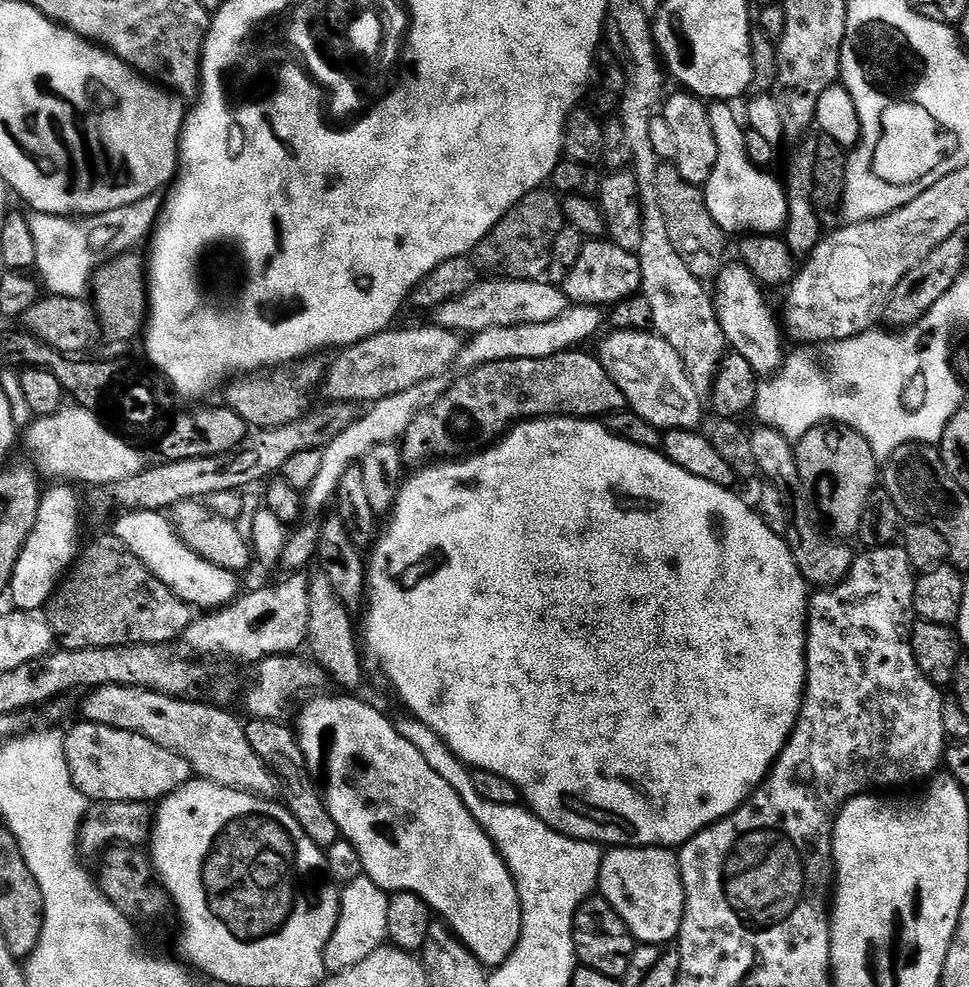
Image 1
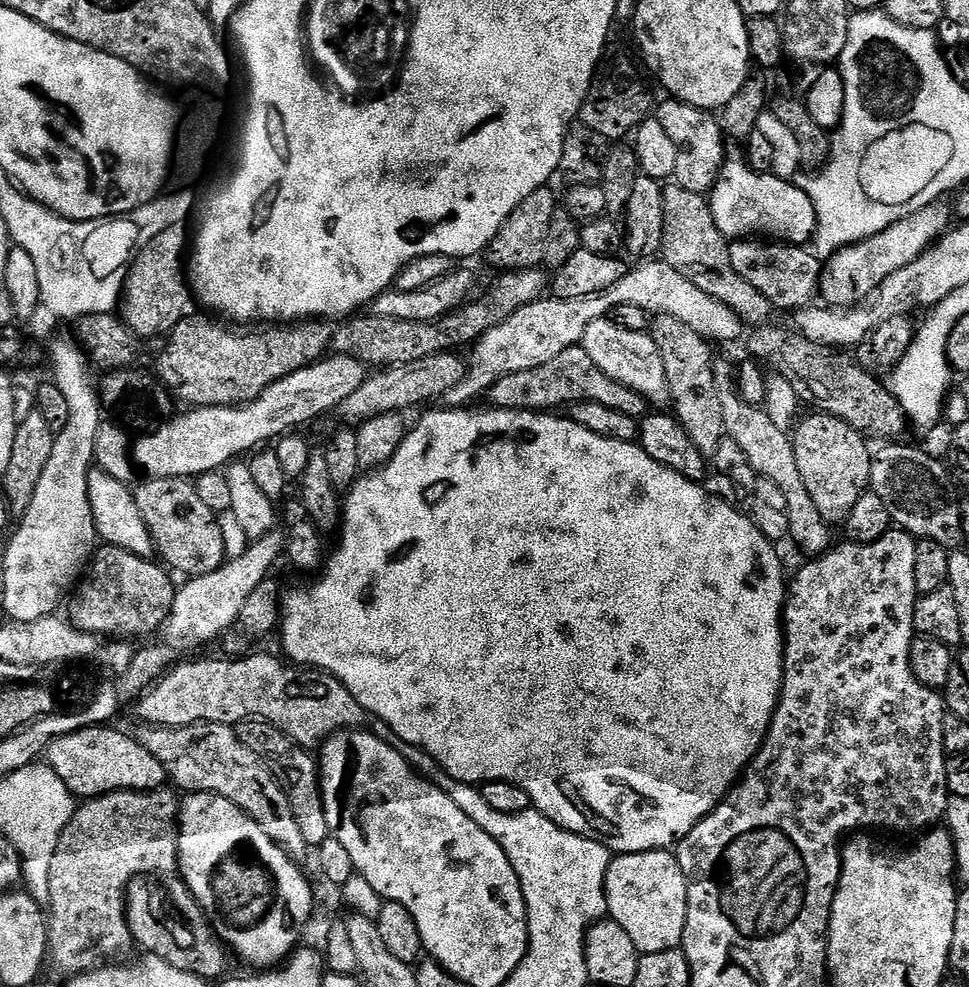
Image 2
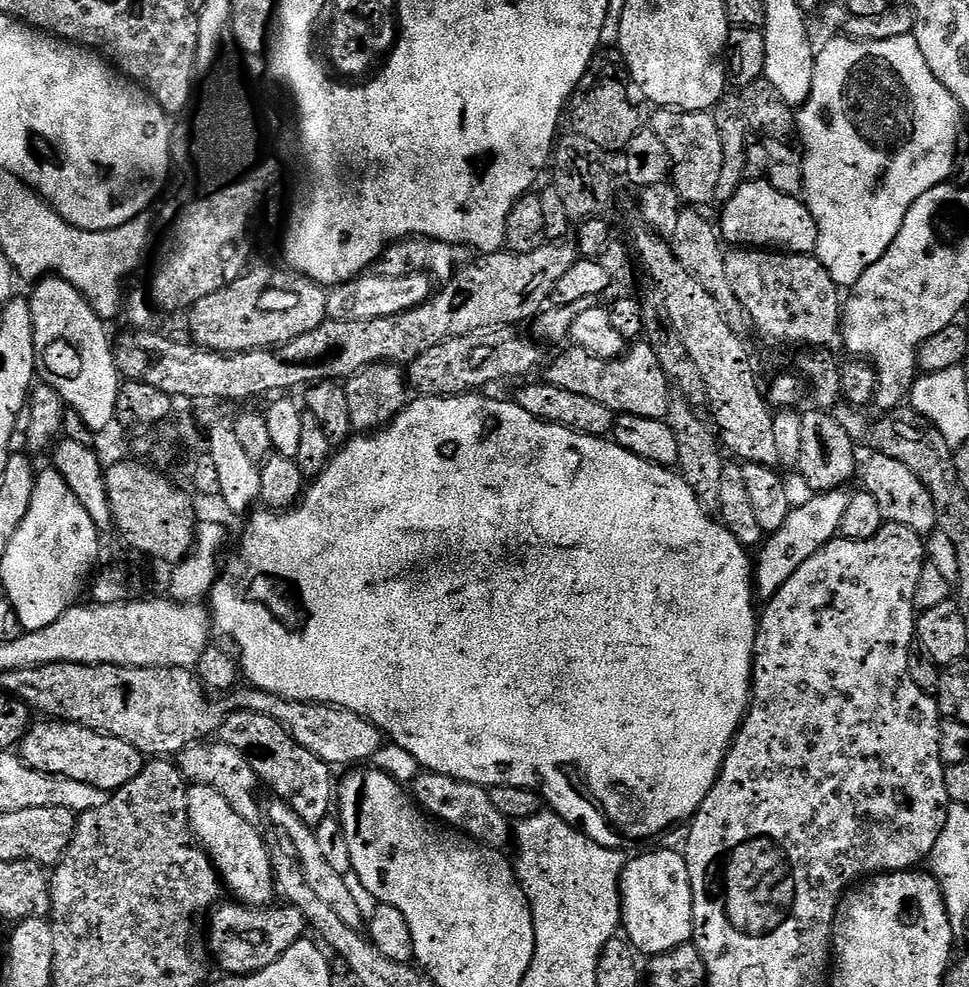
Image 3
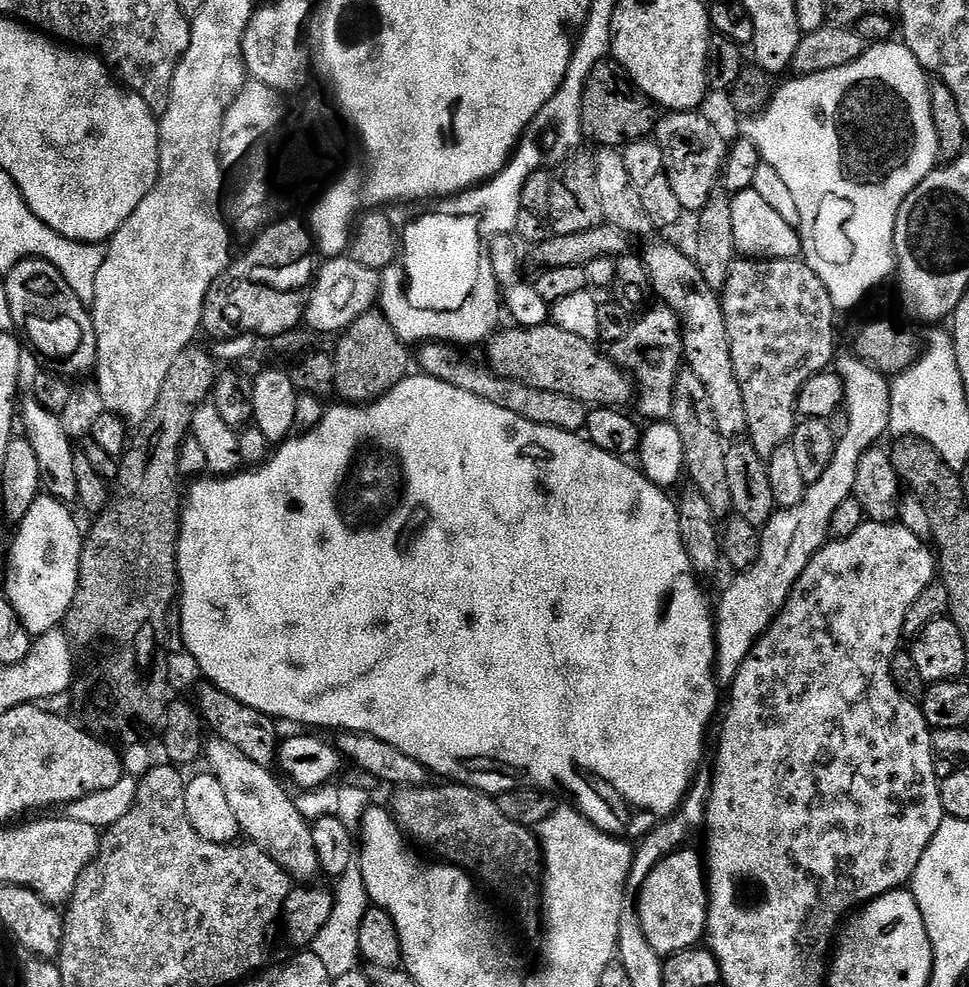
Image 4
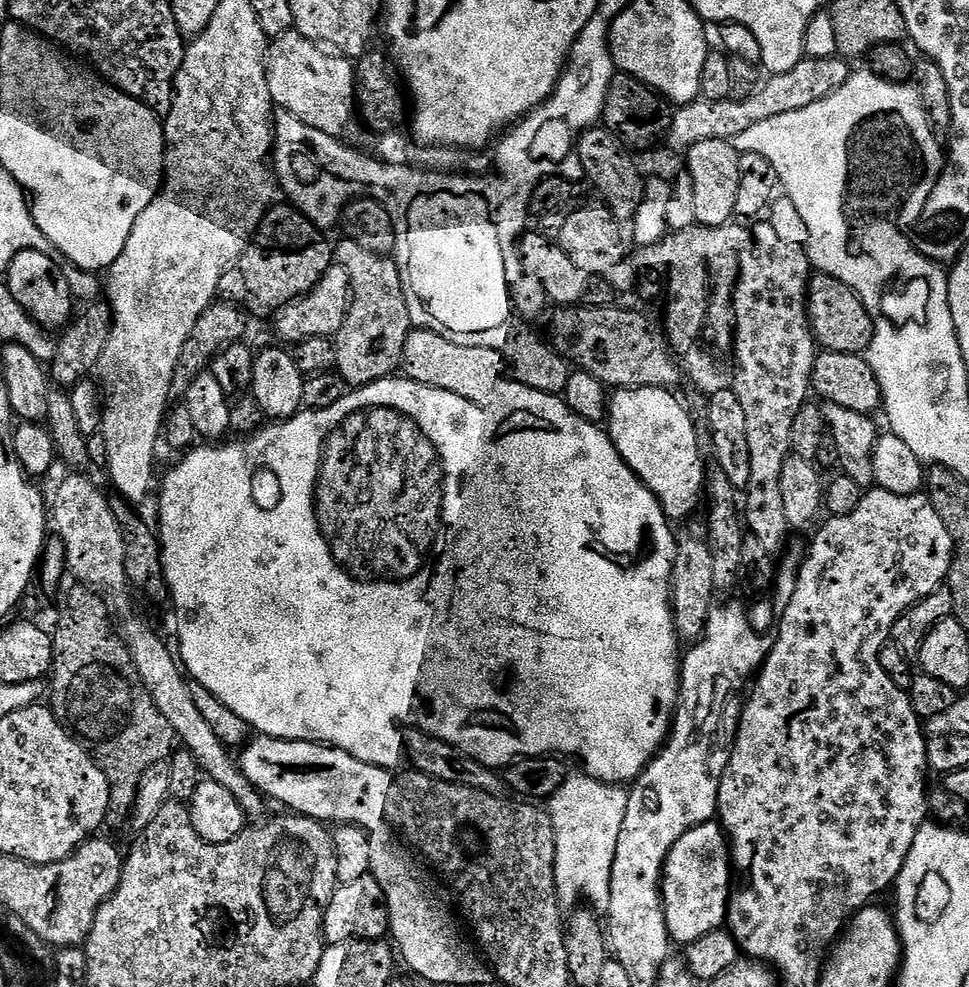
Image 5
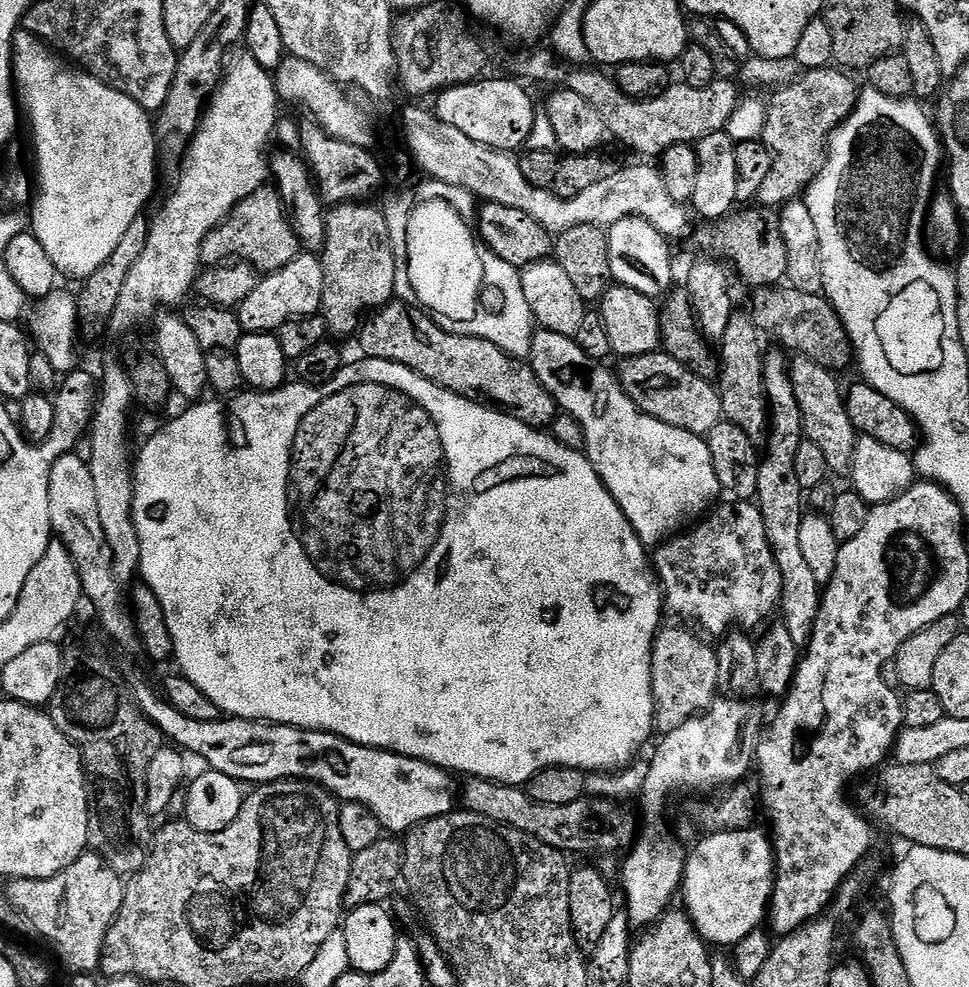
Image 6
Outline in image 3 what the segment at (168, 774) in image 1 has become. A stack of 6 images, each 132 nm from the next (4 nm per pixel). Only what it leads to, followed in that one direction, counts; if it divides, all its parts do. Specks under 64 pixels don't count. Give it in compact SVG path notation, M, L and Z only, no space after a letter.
M33 723L18 745L24 763L38 772L45 772L47 776L74 778L74 782L86 782L111 794L117 788L126 786L126 782L138 778L144 768L146 757L134 750L130 742L122 742L122 738L110 738L80 724L44 723L48 724Z

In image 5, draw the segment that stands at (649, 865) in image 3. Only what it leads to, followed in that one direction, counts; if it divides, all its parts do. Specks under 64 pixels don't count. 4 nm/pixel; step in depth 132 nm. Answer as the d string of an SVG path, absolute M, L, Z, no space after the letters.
M723 835L696 839L700 838L689 838L680 844L664 868L664 913L673 945L697 944L712 932L721 931L730 911L728 883L734 880L730 867L730 845Z

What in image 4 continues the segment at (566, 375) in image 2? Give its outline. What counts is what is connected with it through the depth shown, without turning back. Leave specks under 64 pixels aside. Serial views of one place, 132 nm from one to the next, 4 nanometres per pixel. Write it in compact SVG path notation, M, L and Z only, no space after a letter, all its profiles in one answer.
M659 307L646 313L644 320L637 319L626 338L610 345L612 360L632 377L638 389L640 412L648 422L664 422L671 417L675 382L685 363L682 321L673 308Z

